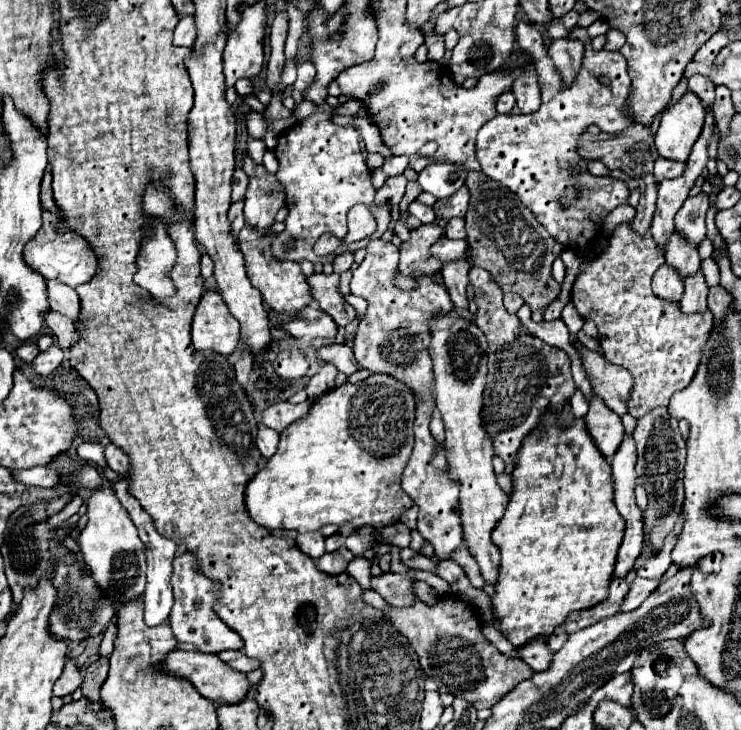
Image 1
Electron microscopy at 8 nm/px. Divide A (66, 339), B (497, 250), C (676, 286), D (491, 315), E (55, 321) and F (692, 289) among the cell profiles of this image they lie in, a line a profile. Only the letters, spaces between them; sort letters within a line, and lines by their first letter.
A E
B
C
D
F

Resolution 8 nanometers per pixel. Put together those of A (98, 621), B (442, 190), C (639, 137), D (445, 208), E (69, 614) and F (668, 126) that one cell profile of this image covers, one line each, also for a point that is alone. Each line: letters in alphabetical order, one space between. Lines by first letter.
A E
B
C
D
F

